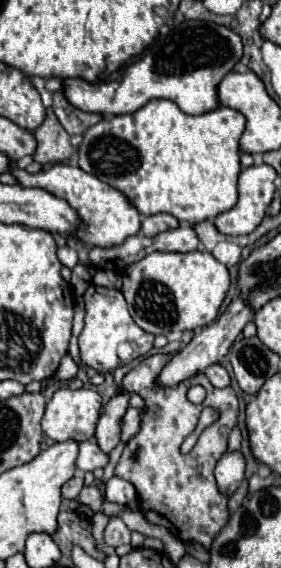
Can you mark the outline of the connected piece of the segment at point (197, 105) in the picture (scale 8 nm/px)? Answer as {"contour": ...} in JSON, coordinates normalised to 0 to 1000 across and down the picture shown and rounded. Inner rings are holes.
{"contour":[[[655,37],[520,83],[505,100],[470,107],[420,143],[320,146],[299,139],[221,139],[249,185],[306,199],[441,202],[477,199],[534,174],[605,174],[662,202],[719,202],[776,188],[769,150],[826,125],[861,100],[854,65],[797,44],[740,37]]]}

